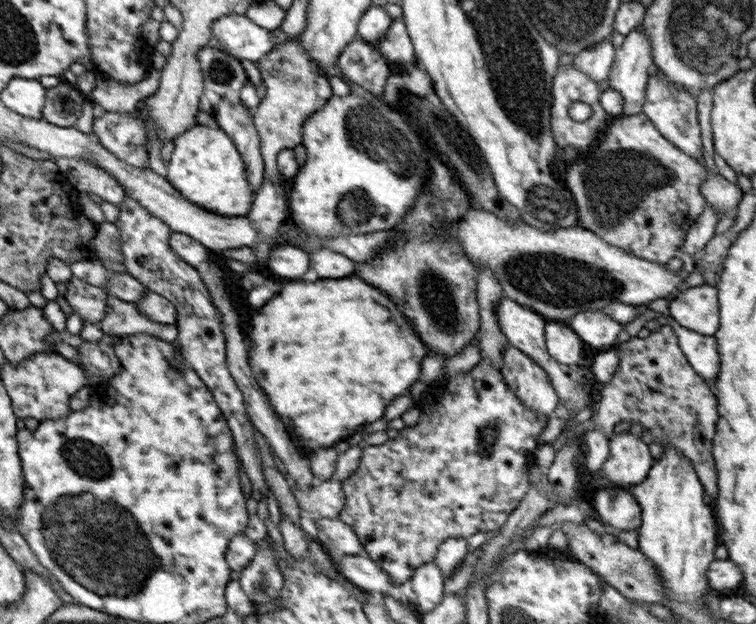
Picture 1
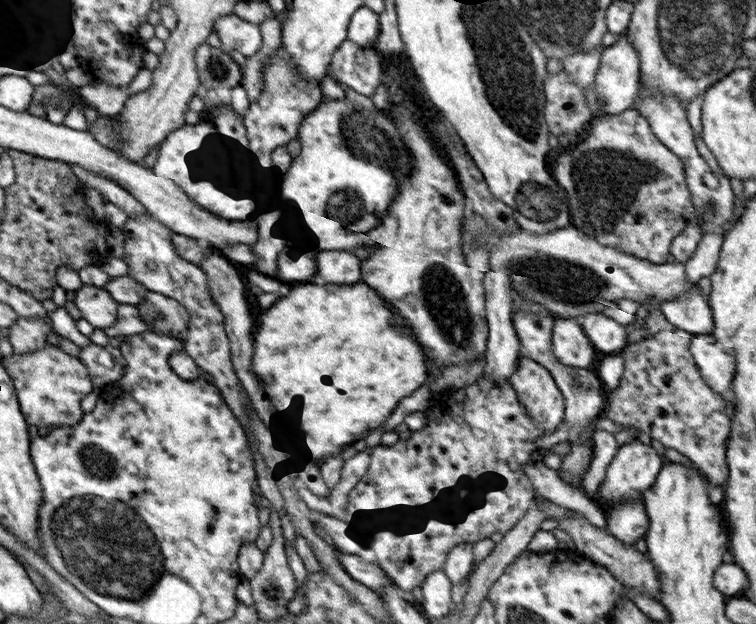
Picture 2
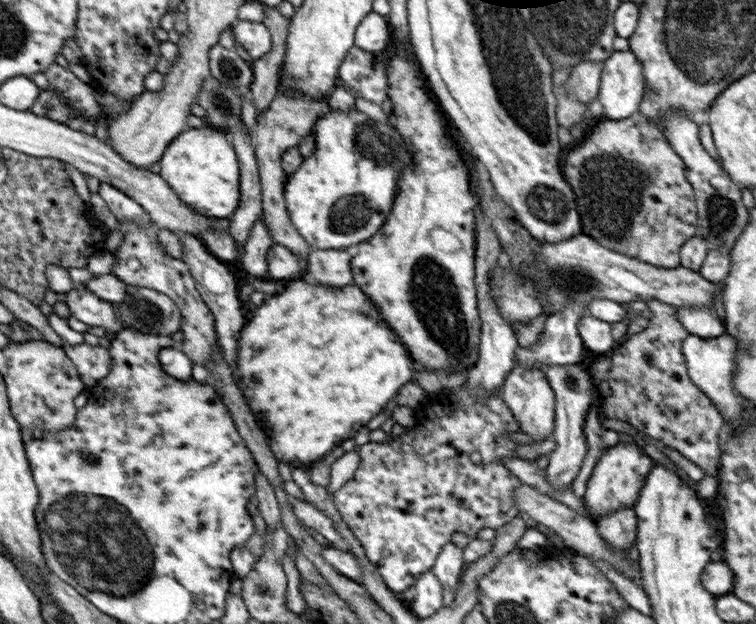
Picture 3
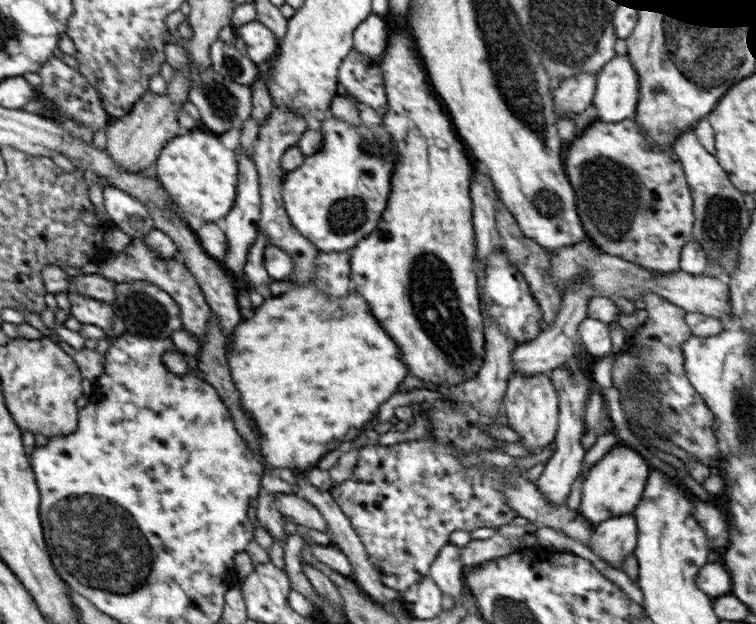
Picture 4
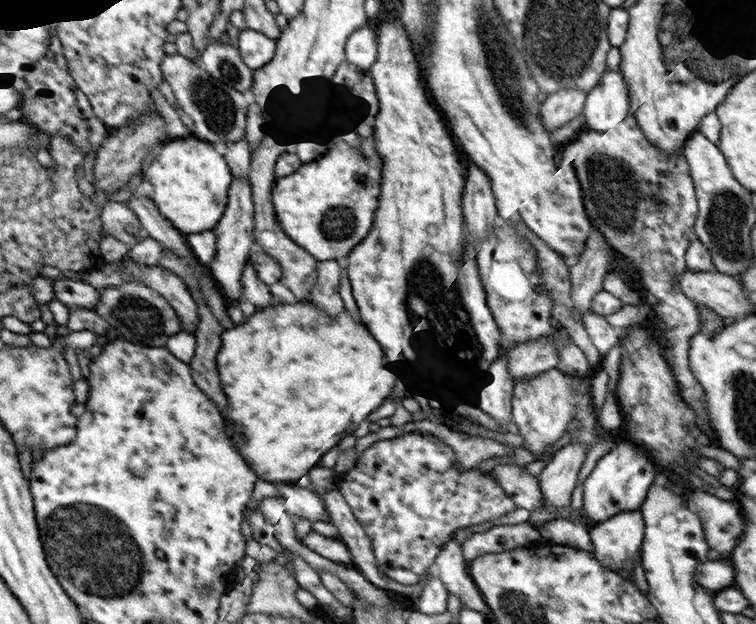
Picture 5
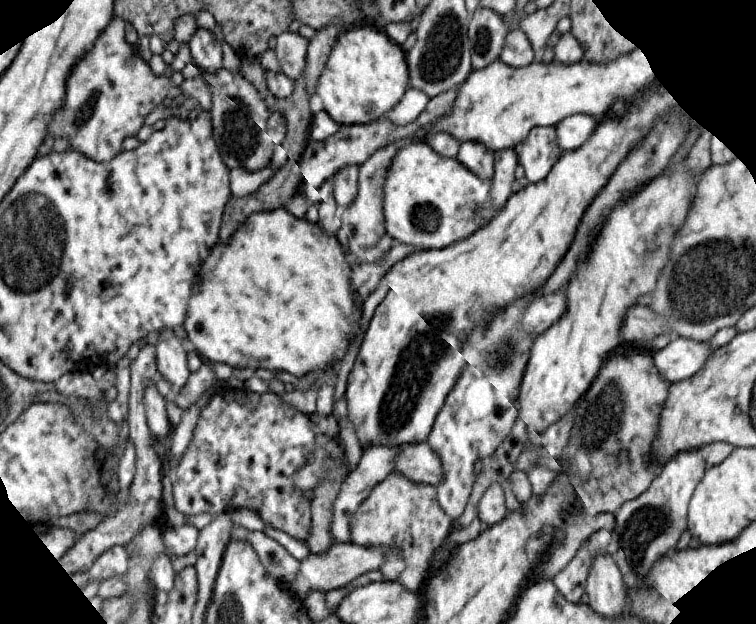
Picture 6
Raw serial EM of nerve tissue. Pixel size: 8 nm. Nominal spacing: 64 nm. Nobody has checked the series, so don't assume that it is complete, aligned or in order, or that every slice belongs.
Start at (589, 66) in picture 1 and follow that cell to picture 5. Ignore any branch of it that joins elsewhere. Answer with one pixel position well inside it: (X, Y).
(561, 107)

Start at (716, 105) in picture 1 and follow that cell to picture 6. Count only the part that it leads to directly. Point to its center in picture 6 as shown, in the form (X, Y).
(729, 499)

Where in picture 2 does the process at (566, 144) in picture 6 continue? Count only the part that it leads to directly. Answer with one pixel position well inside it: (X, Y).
(363, 28)

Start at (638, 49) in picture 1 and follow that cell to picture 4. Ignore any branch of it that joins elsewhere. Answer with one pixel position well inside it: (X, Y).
(616, 91)

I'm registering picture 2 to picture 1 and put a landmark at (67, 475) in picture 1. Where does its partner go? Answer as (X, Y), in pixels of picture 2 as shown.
(76, 478)

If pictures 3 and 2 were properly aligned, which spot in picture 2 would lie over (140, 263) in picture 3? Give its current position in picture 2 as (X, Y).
(149, 266)

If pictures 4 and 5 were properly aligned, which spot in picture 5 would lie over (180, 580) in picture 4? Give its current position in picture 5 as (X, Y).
(174, 587)

